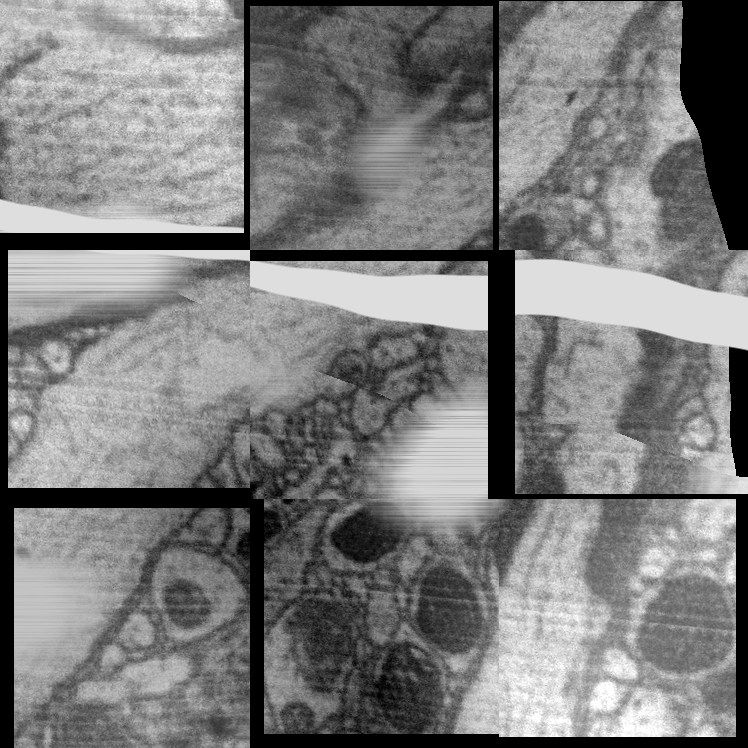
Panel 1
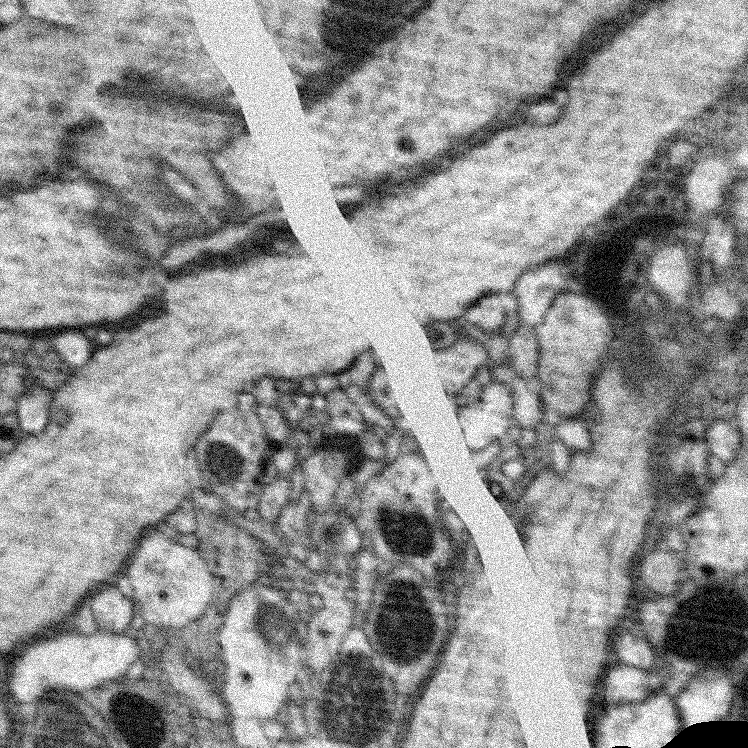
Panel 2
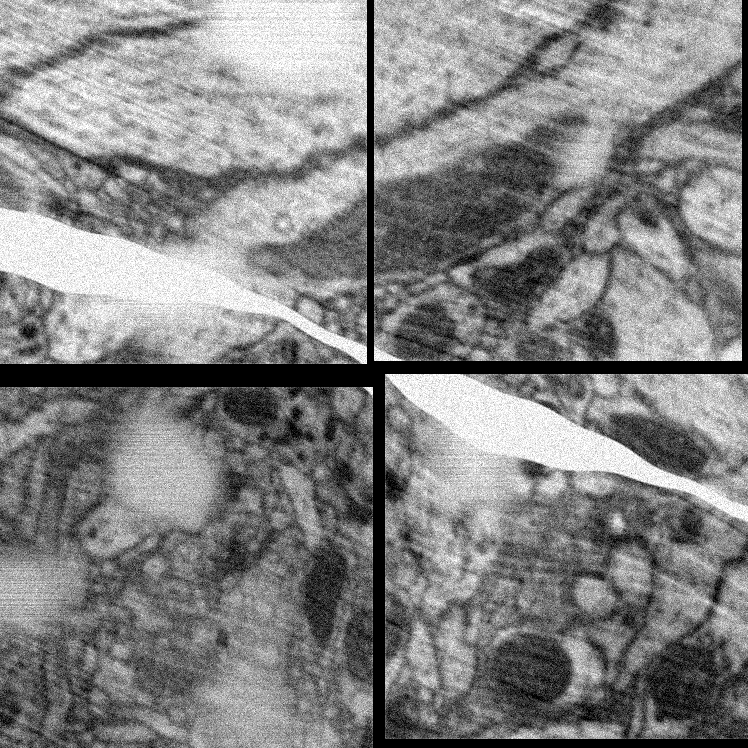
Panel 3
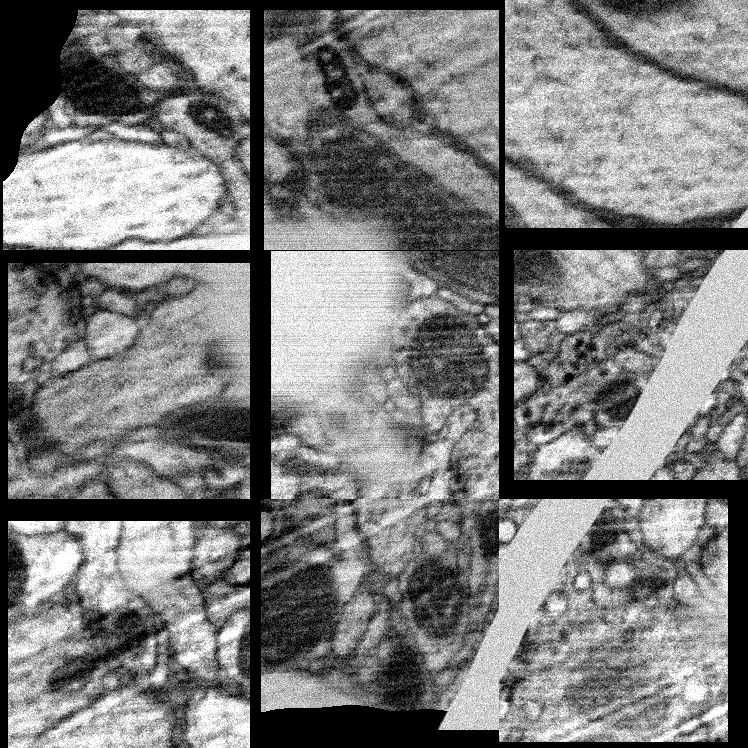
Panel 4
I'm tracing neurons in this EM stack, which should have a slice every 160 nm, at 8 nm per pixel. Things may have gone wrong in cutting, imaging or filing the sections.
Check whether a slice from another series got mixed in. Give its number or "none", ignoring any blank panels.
none

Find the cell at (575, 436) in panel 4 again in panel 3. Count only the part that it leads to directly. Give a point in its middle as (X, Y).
(300, 489)

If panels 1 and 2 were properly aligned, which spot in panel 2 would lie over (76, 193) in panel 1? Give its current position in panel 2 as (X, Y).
(132, 246)

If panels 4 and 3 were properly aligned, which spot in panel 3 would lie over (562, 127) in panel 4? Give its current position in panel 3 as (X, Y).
(337, 94)

